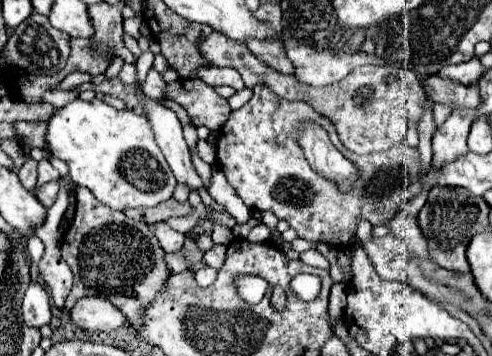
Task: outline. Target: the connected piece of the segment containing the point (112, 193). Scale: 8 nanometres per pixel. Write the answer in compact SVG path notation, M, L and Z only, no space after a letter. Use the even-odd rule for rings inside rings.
M75 98L73 102L55 108L51 118L47 120L45 140L51 154L67 162L73 184L87 186L99 202L119 212L139 206L157 206L159 202L171 198L173 188L177 184L173 172L169 170L167 160L163 158L159 146L153 140L153 132L149 130L149 122L145 122L145 116L139 116L131 110L115 110L113 106L105 104L99 98L93 98L91 102Z

